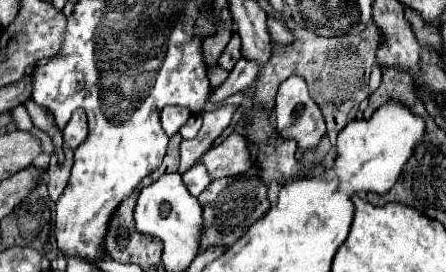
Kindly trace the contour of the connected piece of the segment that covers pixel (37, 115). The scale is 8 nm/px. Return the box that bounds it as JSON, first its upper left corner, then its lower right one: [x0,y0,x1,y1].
[25,100,65,166]

